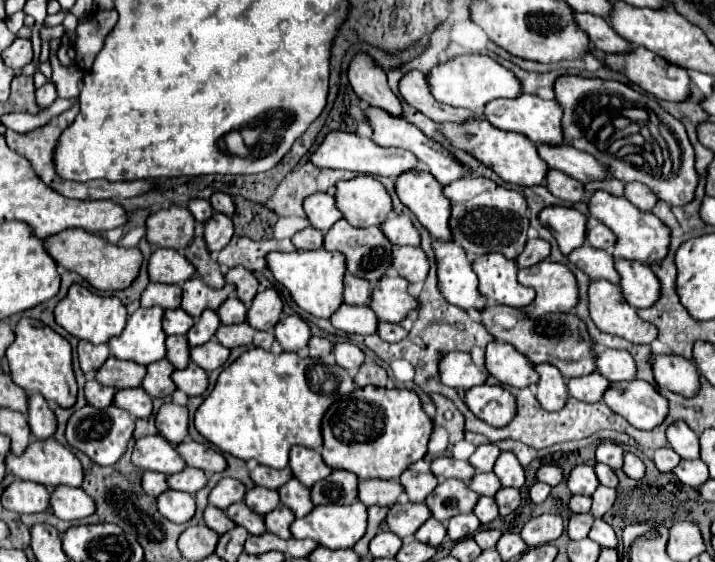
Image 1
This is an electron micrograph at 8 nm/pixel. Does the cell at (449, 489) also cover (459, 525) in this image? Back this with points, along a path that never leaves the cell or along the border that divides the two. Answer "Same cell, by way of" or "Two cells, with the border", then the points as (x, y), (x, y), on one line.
Two cells, with the border (446, 525), (454, 516), (473, 513)

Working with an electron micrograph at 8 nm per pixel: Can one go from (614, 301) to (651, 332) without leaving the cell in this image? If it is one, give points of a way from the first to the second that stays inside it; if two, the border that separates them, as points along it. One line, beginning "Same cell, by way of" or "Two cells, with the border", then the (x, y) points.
Same cell, by way of (625, 324)

